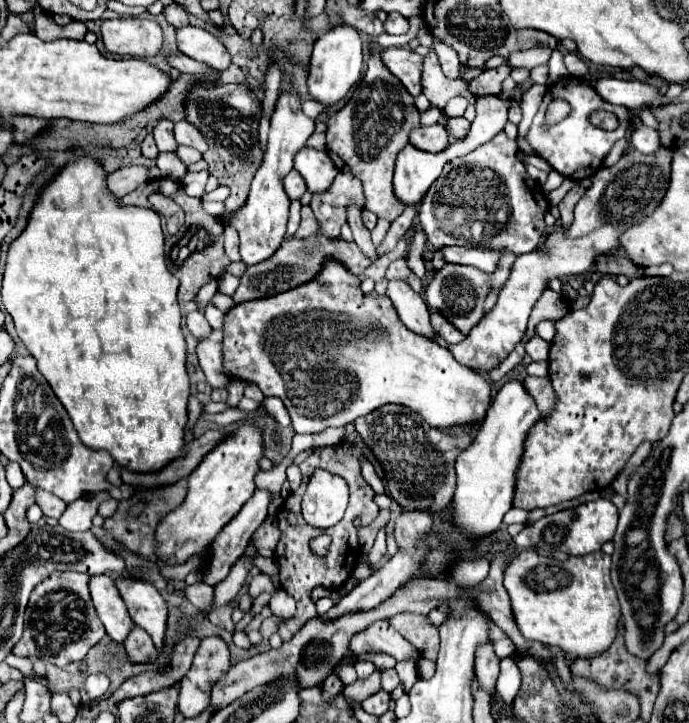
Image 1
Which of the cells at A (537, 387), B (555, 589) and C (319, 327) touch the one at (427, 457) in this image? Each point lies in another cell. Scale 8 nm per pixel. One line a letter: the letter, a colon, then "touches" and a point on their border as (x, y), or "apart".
A: apart
B: apart
C: touches (411, 409)

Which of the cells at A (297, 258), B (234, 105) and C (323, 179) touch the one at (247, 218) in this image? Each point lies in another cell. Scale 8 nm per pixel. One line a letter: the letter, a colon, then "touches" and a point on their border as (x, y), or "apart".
A: touches (268, 257)
B: touches (250, 186)
C: touches (295, 154)

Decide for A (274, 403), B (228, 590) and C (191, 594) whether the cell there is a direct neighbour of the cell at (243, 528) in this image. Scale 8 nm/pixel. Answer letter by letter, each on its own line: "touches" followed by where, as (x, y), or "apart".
A: apart
B: touches (232, 564)
C: touches (207, 583)

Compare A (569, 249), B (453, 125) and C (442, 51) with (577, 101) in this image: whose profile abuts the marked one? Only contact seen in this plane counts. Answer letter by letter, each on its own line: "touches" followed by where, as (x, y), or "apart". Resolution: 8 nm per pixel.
A: touches (596, 171)
B: apart
C: apart

